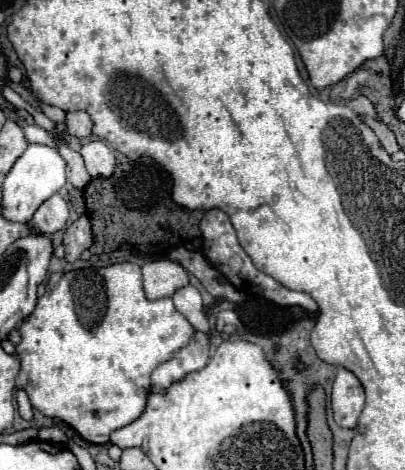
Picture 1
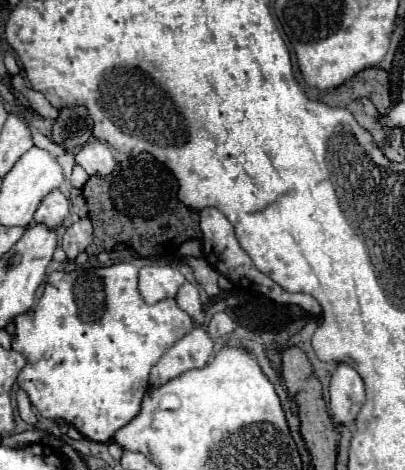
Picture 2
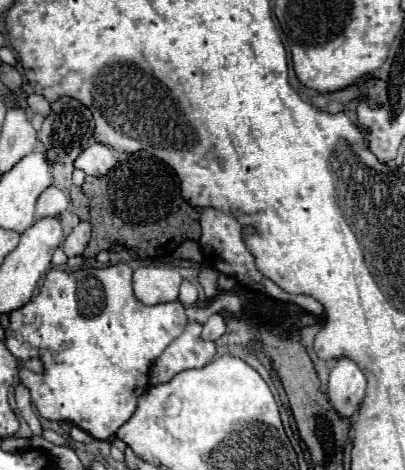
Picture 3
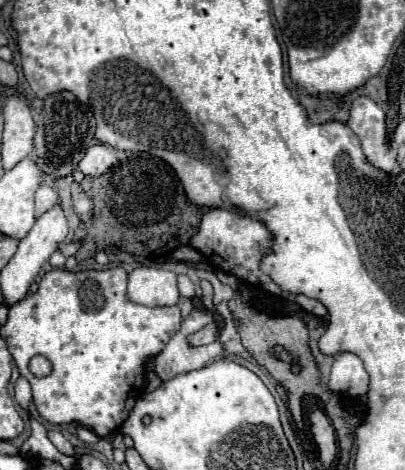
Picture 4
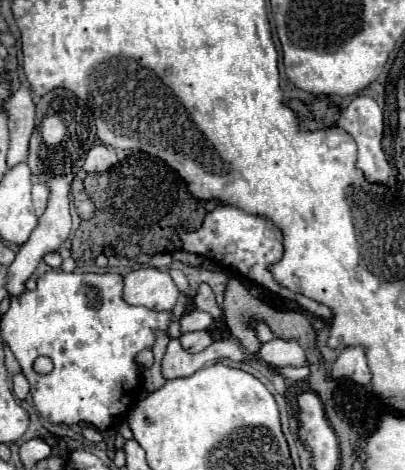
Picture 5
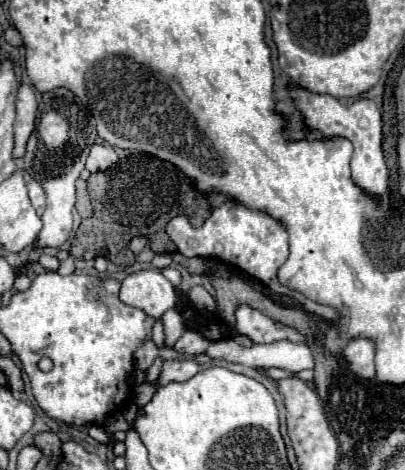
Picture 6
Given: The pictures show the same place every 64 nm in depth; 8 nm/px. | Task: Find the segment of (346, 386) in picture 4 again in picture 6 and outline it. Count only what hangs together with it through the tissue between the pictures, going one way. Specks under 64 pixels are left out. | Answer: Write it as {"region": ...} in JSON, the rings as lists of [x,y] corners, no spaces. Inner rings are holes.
{"region":[[[366,338],[350,340],[342,352],[348,368],[362,380],[374,378],[374,342]]]}

